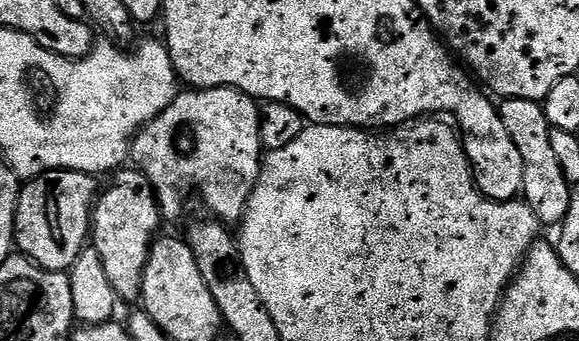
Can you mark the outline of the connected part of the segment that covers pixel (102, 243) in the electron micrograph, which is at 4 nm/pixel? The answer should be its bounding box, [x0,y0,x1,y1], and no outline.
[91,168,163,303]

